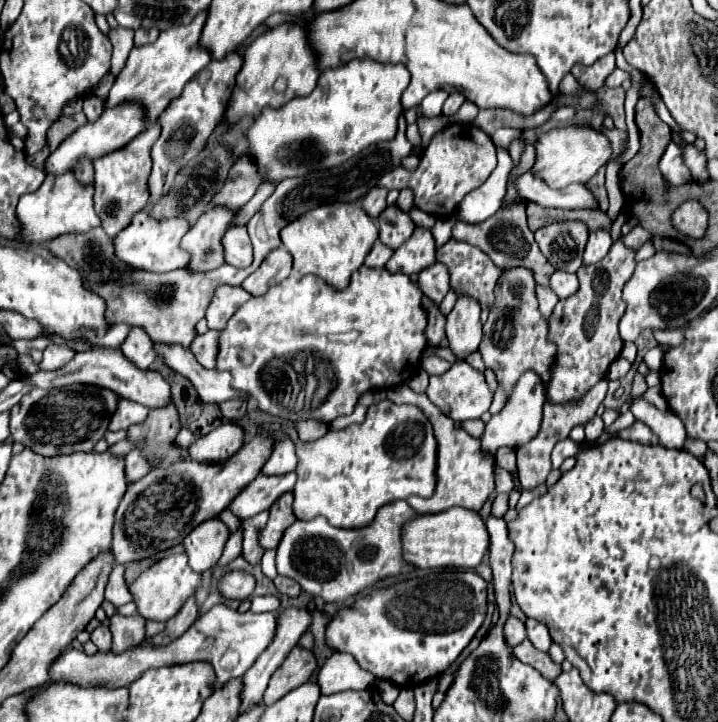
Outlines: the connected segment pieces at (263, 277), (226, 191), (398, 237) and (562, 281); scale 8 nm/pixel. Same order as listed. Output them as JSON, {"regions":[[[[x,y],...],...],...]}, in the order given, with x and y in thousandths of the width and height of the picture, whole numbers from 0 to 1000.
{"regions":[[[[387,342],[384,348],[379,348],[379,353],[373,353],[373,359],[365,361],[365,367],[354,378],[348,378],[340,386],[337,398],[354,411],[359,411],[368,409],[384,392],[390,392],[393,386],[398,386],[404,375],[407,375],[407,353],[401,353],[396,342]]],[[[337,215],[326,226],[309,265],[298,273],[298,281],[315,284],[320,289],[334,289],[354,273],[354,267],[365,253],[368,248],[362,248],[362,237],[357,237],[357,226],[351,226],[345,215]]],[[[549,281],[549,284],[540,284],[524,303],[524,312],[526,312],[526,320],[529,320],[529,334],[546,345],[554,345],[577,320],[577,309],[574,303],[560,295],[560,289]]],[[[774,375],[769,384],[766,384],[766,400],[780,411],[791,411],[791,409],[799,409],[805,403],[805,386],[802,386],[802,378],[791,378],[791,375]]]]}

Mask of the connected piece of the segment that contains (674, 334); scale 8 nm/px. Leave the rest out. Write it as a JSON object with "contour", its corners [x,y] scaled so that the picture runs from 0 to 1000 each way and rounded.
{"contour":[[[922,456],[922,458],[911,458],[911,467],[916,475],[930,475],[930,478],[950,478],[953,467],[950,461],[944,461],[942,456]]]}

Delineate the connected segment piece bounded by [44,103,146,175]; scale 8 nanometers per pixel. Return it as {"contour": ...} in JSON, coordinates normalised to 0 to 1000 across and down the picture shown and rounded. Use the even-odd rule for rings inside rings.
{"contour":[[[173,143],[173,145],[164,145],[159,151],[148,151],[139,165],[134,165],[131,170],[120,170],[114,173],[111,179],[106,179],[97,190],[92,190],[78,209],[72,209],[64,223],[61,223],[61,237],[64,242],[89,242],[95,237],[100,237],[106,231],[106,226],[120,217],[125,223],[136,220],[136,217],[145,217],[167,204],[173,204],[175,198],[181,198],[198,179],[203,176],[203,168],[201,168],[201,159],[195,154],[195,148],[189,143]]]}

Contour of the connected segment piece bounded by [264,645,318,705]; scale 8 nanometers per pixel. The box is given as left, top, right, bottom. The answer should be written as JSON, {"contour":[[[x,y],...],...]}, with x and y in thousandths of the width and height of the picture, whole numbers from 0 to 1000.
{"contour":[[[412,893],[398,910],[398,916],[382,929],[373,954],[368,957],[368,976],[384,974],[390,965],[426,946],[440,927],[443,927],[443,916],[437,904]]]}

